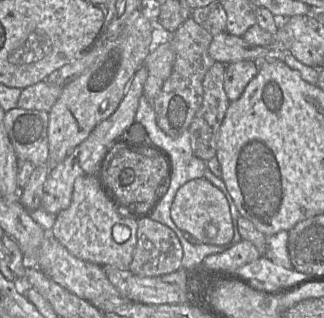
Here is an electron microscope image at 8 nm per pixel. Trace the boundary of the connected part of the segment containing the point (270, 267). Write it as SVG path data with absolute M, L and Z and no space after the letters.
M264 256L242 266L236 272L241 275L239 279L242 284L267 293L293 291L308 275L294 269L288 270Z

